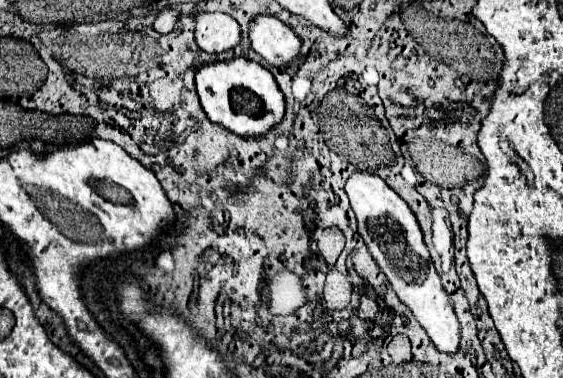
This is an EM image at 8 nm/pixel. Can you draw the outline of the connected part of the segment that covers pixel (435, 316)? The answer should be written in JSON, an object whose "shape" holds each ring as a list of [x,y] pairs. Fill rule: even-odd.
{"shape":[[[353,173],[345,185],[345,191],[357,215],[359,235],[401,303],[411,309],[439,351],[455,353],[459,347],[459,321],[433,267],[429,251],[423,243],[423,233],[409,205],[379,175],[371,173]]]}

